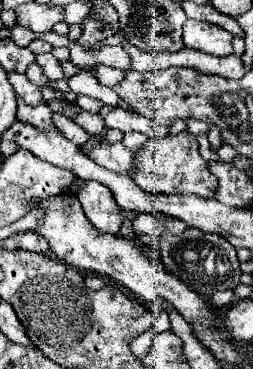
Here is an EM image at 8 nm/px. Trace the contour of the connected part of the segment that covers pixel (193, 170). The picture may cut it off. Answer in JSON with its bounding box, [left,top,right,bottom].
[130,130,218,196]

